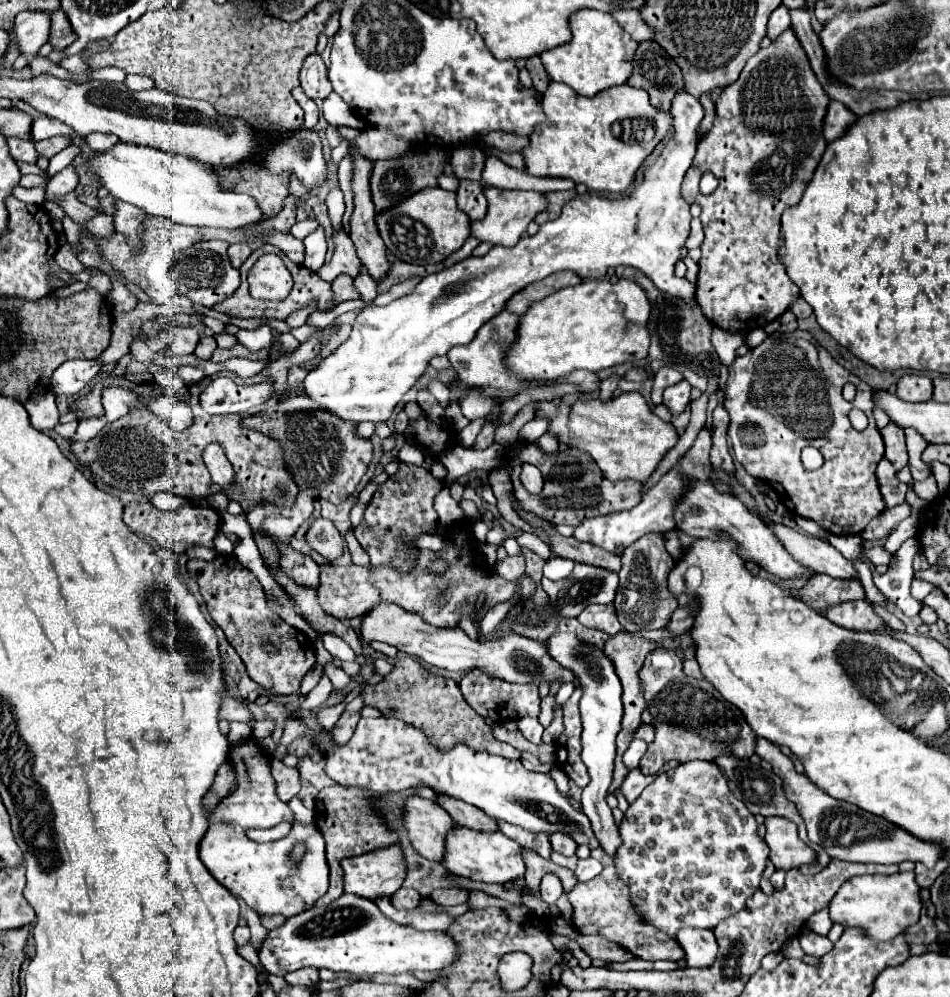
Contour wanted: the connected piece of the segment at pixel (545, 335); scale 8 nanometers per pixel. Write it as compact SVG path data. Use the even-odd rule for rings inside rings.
M584 280L578 286L562 288L556 294L536 302L528 314L520 318L518 338L506 350L506 366L512 374L524 376L526 380L556 380L560 376L568 376L574 370L590 370L598 372L604 368L620 366L630 360L644 360L648 356L650 334L650 302L646 292L632 280Z

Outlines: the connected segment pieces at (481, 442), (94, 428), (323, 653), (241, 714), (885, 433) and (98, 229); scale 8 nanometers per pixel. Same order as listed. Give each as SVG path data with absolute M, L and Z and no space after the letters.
M486 422L486 424L484 424L484 428L480 430L480 434L478 434L476 442L474 442L474 448L484 450L484 448L488 448L490 444L494 444L494 430L496 430L496 428L498 428L496 424Z
M104 416L102 418L92 418L92 420L82 420L78 424L76 434L68 442L72 444L72 442L78 442L78 440L92 440L102 430L104 424L106 424L106 418Z
M316 630L317 638L315 640L314 646L316 650L316 662L320 665L325 665L328 662L332 662L333 656L325 649L322 642L323 633L320 630Z
M224 696L224 706L220 708L220 714L218 714L218 718L222 718L222 720L230 720L230 722L252 722L254 720L254 716L252 716L252 712L248 710L248 706L242 702L242 700L238 700L238 698L234 698L234 696Z
M888 424L886 428L880 430L884 442L886 442L886 458L894 464L896 470L900 470L908 462L908 452L906 452L906 436L904 430L896 424Z
M98 214L98 216L92 216L90 220L86 220L86 228L94 234L94 236L100 236L100 238L106 238L114 232L114 218L108 216L108 214Z

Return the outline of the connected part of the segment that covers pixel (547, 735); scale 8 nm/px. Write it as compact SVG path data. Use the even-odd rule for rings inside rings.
M558 708L556 714L554 714L552 724L544 730L544 736L542 736L544 744L556 744L556 738L562 734L562 730L564 730L564 726L562 726L562 710Z

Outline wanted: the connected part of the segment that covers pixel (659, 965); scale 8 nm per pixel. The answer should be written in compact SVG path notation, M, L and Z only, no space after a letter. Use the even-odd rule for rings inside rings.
M630 958L624 964L610 962L608 968L614 968L614 970L676 970L676 968L686 968L686 966L678 966L676 962L644 962L638 958Z

